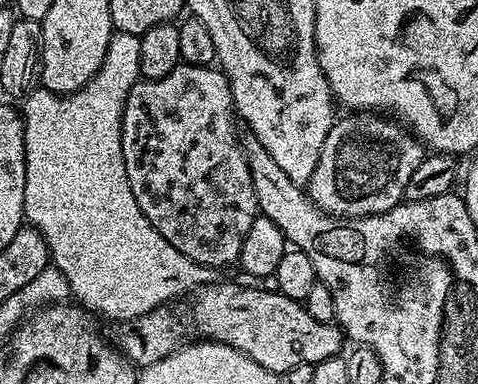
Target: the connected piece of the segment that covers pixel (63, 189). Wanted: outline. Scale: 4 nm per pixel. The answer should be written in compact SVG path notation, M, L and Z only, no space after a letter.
M114 33L99 72L82 90L59 95L34 88L19 106L25 141L25 222L43 236L52 265L65 277L74 299L94 315L117 318L118 323L172 303L215 278L210 267L192 262L163 240L143 216L127 180L121 117L131 88L141 78L140 43L136 34Z

